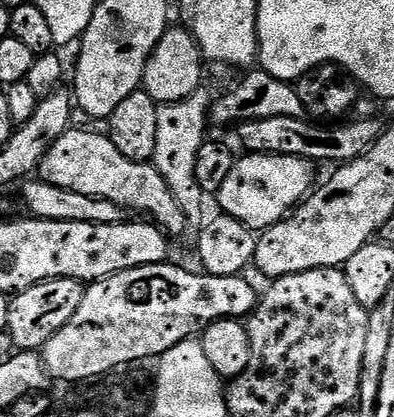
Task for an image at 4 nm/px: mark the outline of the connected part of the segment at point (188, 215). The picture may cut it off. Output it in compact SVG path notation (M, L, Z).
M202 86L195 89L187 99L178 103L162 104L157 107L158 129L155 130L155 154L152 165L159 170L160 176L167 182L172 196L176 199L184 214L184 233L190 237L198 237L206 222L201 210L201 200L204 194L197 182L195 172L199 150L206 141L205 128L209 126L209 110L212 108L213 94Z

